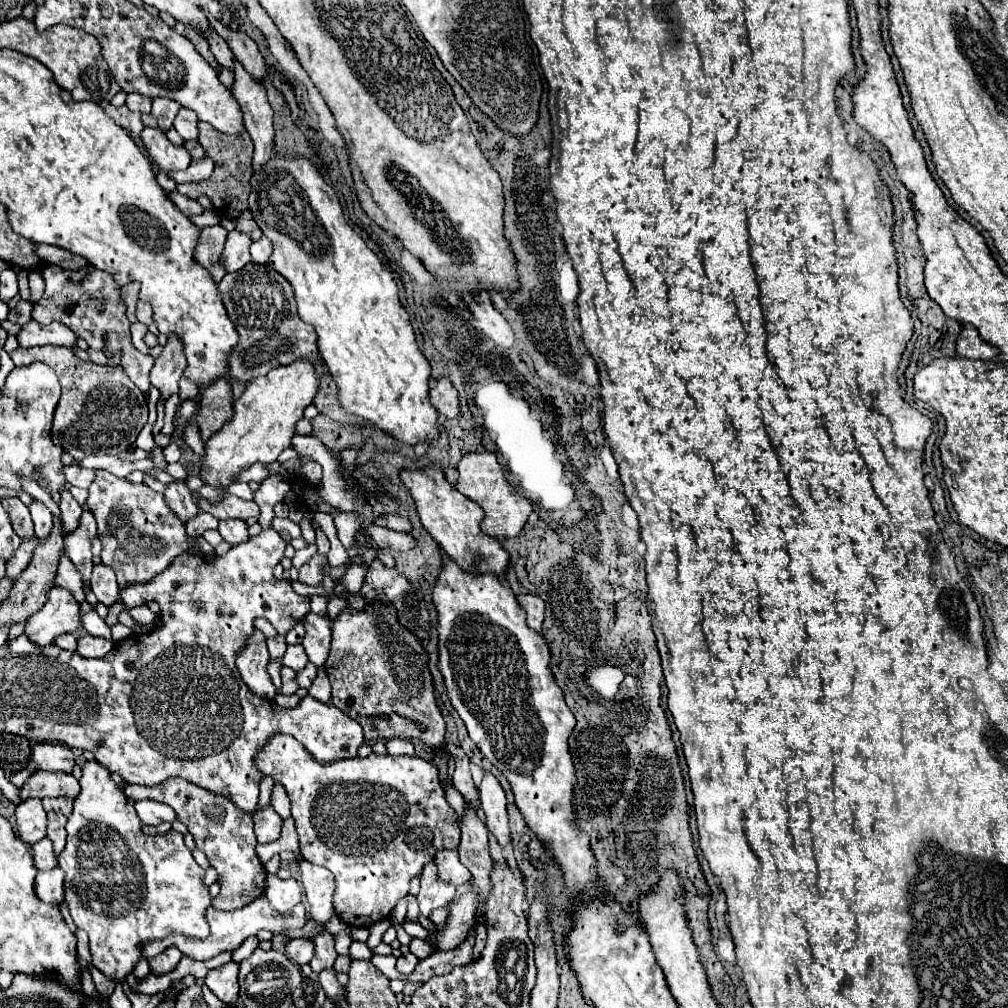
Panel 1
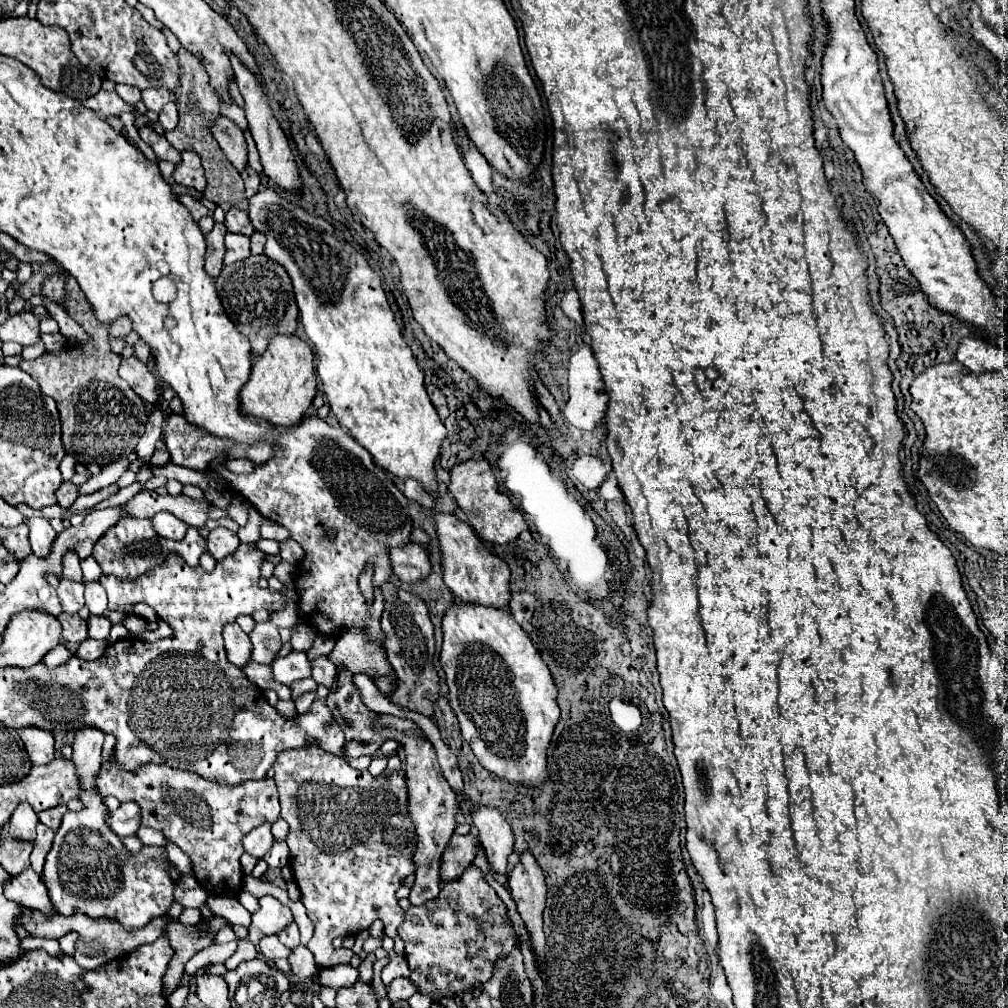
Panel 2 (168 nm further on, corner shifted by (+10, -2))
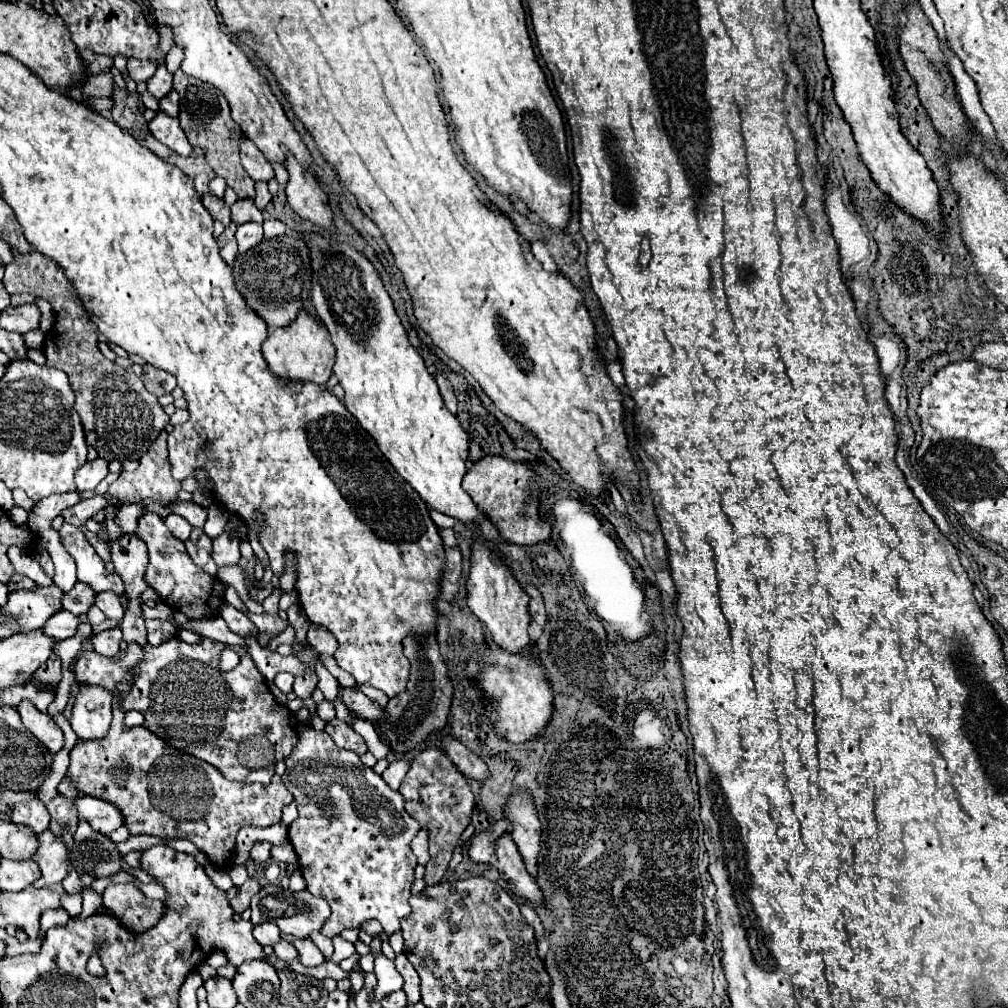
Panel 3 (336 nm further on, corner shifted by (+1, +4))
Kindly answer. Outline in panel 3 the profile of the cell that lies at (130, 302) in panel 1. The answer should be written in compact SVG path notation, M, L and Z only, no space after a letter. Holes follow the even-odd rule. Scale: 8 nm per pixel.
M11 249L11 253L15 259L5 267L3 275L7 293L31 293L49 301L55 311L55 323L47 331L43 343L47 367L57 367L69 375L71 387L77 395L75 411L83 421L87 445L95 447L99 457L107 461L123 463L125 459L139 459L149 449L149 443L153 443L153 439L157 439L157 435L167 427L169 415L131 369L123 369L101 355L97 349L99 331L81 307L81 301L57 263L37 251L19 253Z

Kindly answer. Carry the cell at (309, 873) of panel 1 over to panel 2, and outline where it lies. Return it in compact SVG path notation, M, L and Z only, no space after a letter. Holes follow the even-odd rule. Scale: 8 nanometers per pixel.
M298 945L294 953L288 957L288 963L292 965L292 973L304 981L312 983L314 977L318 977L320 967L314 963L314 957L306 945Z

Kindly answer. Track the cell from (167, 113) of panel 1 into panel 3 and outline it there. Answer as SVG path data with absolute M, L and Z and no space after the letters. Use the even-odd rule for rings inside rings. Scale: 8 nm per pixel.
M159 63L155 75L147 81L147 87L149 87L149 93L151 93L153 97L161 99L161 97L165 97L165 95L169 93L171 83L173 83L173 81L171 81L171 73L165 69L163 63Z

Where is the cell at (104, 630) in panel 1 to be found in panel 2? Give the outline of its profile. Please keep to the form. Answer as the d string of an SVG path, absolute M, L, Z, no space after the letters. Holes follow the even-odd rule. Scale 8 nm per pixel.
M62 613L60 617L62 623L62 641L70 641L70 643L82 643L84 639L88 639L88 623L78 615L70 615L70 613Z

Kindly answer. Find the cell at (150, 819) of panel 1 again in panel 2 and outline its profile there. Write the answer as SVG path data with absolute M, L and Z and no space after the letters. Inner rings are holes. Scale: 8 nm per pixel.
M122 803L116 811L110 813L110 827L118 837L126 837L126 835L134 835L140 827L140 805L136 803Z

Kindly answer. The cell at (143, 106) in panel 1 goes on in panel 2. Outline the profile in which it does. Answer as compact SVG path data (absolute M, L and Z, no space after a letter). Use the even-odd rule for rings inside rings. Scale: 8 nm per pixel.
M116 85L116 93L118 93L126 103L130 103L130 105L138 105L138 103L142 101L140 91L136 91L136 89L130 87L130 85Z

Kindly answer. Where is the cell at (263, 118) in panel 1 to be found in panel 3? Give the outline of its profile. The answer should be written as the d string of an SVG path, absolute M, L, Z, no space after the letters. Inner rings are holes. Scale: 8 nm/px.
M257 183L257 185L255 185L255 189L257 189L255 205L257 205L259 209L265 209L265 207L267 207L267 203L271 201L271 193L269 193L269 189L267 189L267 183Z

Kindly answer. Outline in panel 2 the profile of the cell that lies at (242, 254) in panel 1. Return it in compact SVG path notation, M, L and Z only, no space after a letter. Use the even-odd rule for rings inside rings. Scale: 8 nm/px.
M226 233L226 255L224 255L224 265L242 261L250 257L250 237L246 235L236 235L236 233Z

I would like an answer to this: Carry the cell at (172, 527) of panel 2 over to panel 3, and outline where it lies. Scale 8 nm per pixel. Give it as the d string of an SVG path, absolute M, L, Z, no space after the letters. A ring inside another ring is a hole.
M171 513L171 515L169 515L169 517L165 517L163 521L165 521L165 525L169 527L169 531L173 533L173 537L177 537L179 541L187 541L187 539L189 539L191 527L189 527L189 523L185 523L185 519L183 519L183 517L179 517L179 515Z

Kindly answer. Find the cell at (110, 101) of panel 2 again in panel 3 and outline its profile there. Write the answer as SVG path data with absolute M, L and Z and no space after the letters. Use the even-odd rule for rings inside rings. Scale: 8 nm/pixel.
M103 71L99 75L89 75L89 79L83 85L83 93L91 97L109 97L113 93L113 77L109 71Z

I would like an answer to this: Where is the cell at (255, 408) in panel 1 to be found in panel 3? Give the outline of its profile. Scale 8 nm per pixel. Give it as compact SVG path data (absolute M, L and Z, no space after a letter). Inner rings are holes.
M299 311L297 319L287 327L277 327L269 333L269 337L263 343L263 357L269 363L269 369L275 375L281 375L285 379L301 379L301 381L313 381L317 385L325 385L329 377L333 375L333 363L335 363L335 347L329 339L329 331L307 311Z

